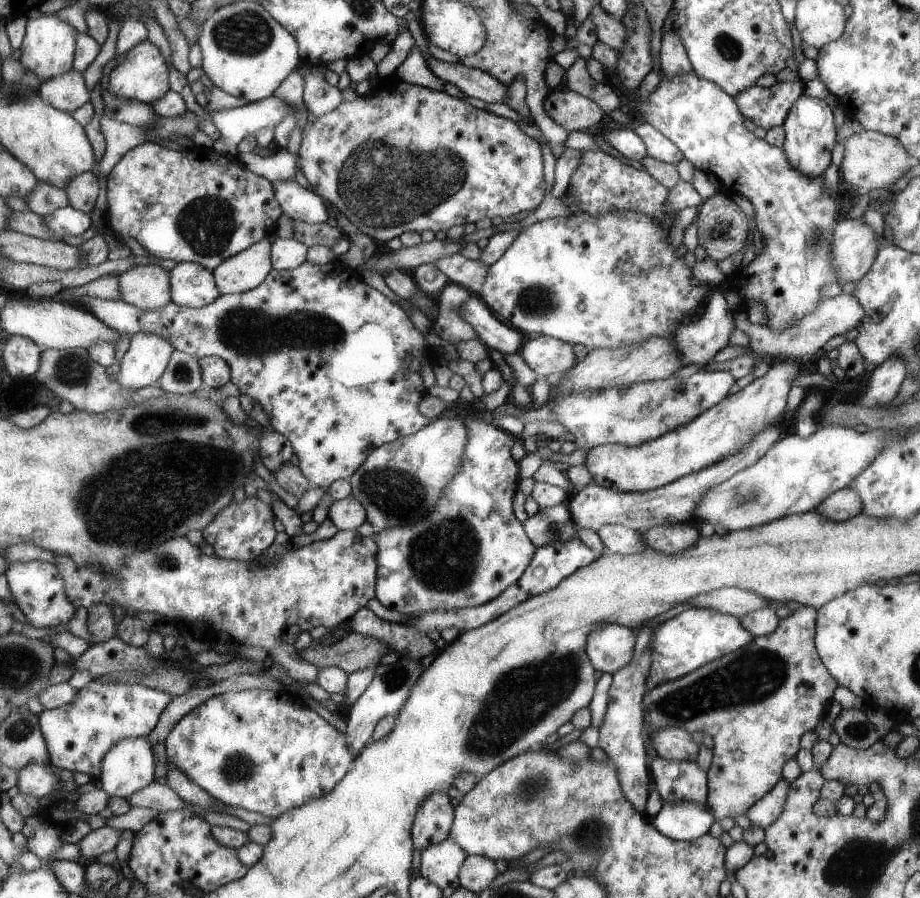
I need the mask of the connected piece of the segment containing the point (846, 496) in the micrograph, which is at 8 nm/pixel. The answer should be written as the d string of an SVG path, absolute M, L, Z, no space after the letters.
M844 487L832 493L815 509L832 522L847 521L863 512L863 499L852 487Z

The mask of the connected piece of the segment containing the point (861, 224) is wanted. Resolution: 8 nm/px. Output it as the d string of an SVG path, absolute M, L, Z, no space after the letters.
M845 219L836 225L831 263L841 285L858 281L870 269L879 254L881 238L872 226L860 219Z

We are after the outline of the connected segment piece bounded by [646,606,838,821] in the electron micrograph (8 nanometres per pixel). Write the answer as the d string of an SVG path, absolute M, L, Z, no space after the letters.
M806 606L792 611L790 616L779 620L774 632L766 636L754 636L746 648L726 653L683 677L663 682L646 692L646 696L651 698L647 712L652 733L666 727L678 727L692 733L704 730L710 732L714 748L711 768L706 775L709 790L706 806L716 821L746 815L748 809L782 778L784 764L792 756L797 756L796 752L801 749L800 738L804 732L814 730L816 724L826 718L828 702L832 700L838 686L815 647L817 618L816 607Z

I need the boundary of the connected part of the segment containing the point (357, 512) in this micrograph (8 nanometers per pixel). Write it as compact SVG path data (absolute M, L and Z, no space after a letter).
M352 494L334 501L329 508L329 519L343 531L354 531L367 520L367 510Z

